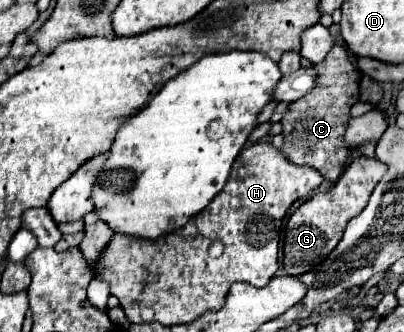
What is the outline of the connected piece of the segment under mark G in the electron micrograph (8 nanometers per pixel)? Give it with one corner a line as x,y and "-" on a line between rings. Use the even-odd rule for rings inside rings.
356,156
352,164
344,170
340,180
330,186
326,192
312,196
306,200
288,220
286,224
286,234
284,234
284,270
288,274
300,276
316,268
340,242
344,228
348,220
358,216
366,204
368,198
374,190
374,186
380,182
384,176
386,168
380,164
376,158
366,158
366,156

